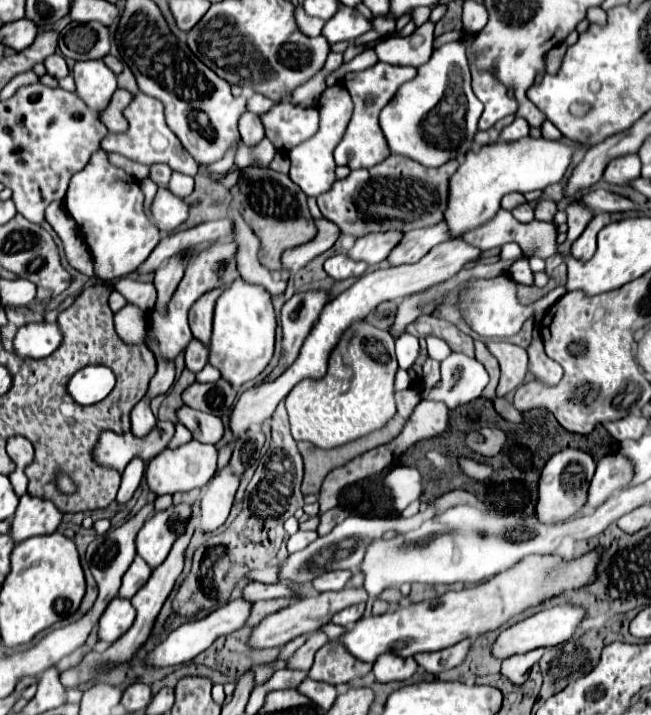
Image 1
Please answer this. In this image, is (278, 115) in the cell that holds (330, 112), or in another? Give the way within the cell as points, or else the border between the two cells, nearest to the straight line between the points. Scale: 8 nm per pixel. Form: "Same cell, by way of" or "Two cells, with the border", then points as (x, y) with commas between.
Two cells, with the border (289, 154), (293, 148), (296, 148), (301, 142), (305, 142), (305, 140), (310, 140), (319, 131), (320, 113), (318, 113), (317, 106)

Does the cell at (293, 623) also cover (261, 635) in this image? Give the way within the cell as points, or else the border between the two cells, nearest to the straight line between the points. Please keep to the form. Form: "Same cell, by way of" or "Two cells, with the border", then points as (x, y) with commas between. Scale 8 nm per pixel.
Same cell, by way of (277, 629)

